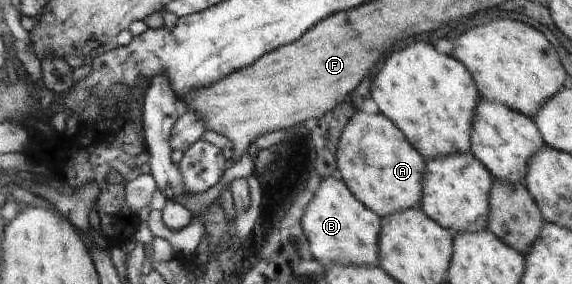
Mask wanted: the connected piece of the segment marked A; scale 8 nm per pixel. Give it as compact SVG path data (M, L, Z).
M356 112L348 126L342 132L340 146L336 151L337 168L342 173L342 180L348 190L366 208L374 211L380 218L413 209L421 204L423 195L423 178L425 177L426 160L404 136L404 133L382 113L369 114Z

